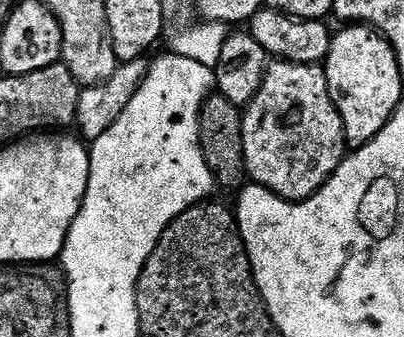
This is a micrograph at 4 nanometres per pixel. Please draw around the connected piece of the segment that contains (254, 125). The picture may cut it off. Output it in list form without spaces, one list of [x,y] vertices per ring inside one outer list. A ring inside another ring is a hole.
[[[273,61],[269,64],[269,70],[265,73],[265,79],[261,82],[261,86],[256,88],[255,94],[257,95],[254,97],[253,100],[249,103],[249,111],[247,107],[247,114],[243,118],[243,153],[245,154],[245,169],[248,175],[248,178],[252,180],[254,184],[258,187],[265,187],[268,191],[273,191],[277,195],[281,196],[283,199],[292,199],[294,201],[300,201],[303,199],[309,198],[309,196],[314,195],[316,191],[318,191],[322,185],[328,181],[330,175],[334,175],[337,171],[337,167],[341,162],[345,159],[347,154],[347,144],[345,142],[345,130],[343,129],[343,117],[339,113],[339,109],[334,105],[331,101],[331,93],[329,92],[329,86],[327,85],[327,77],[325,76],[325,68],[321,65],[314,65],[314,64],[301,64],[301,63],[293,63],[288,61]]]

